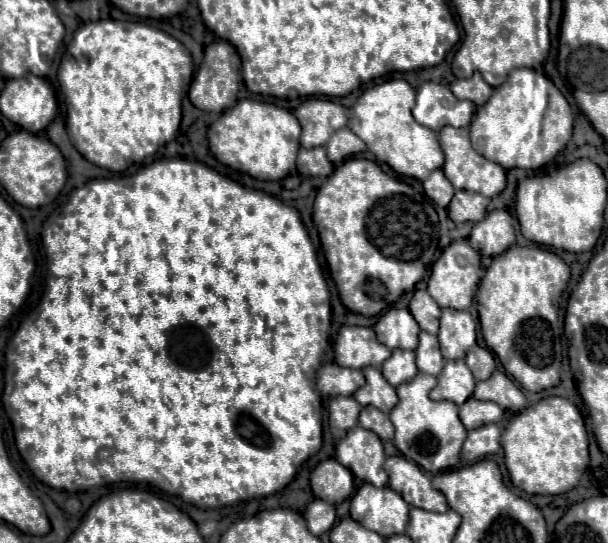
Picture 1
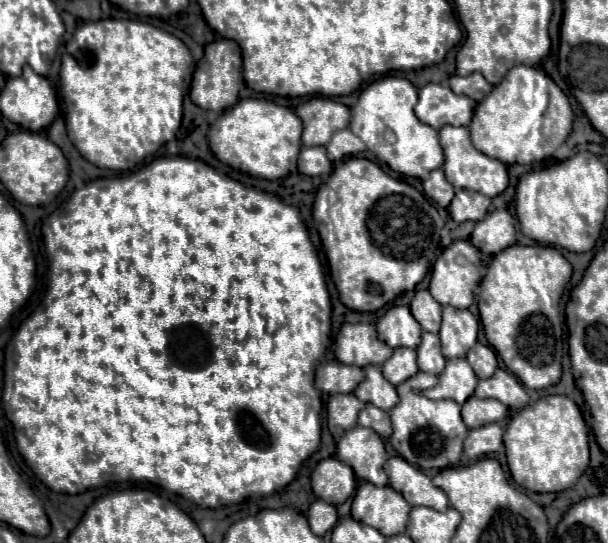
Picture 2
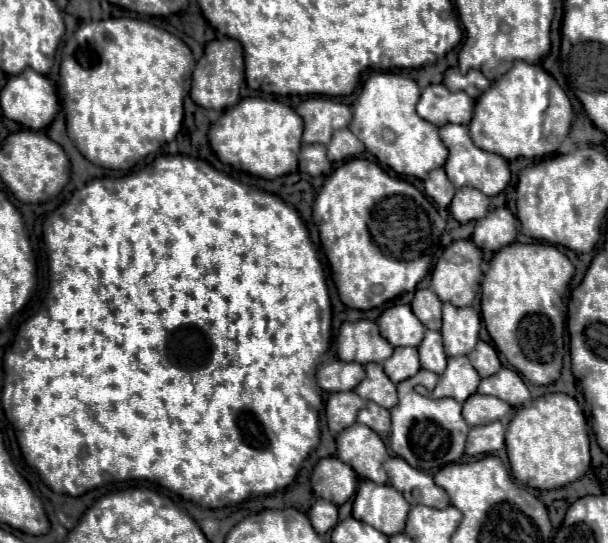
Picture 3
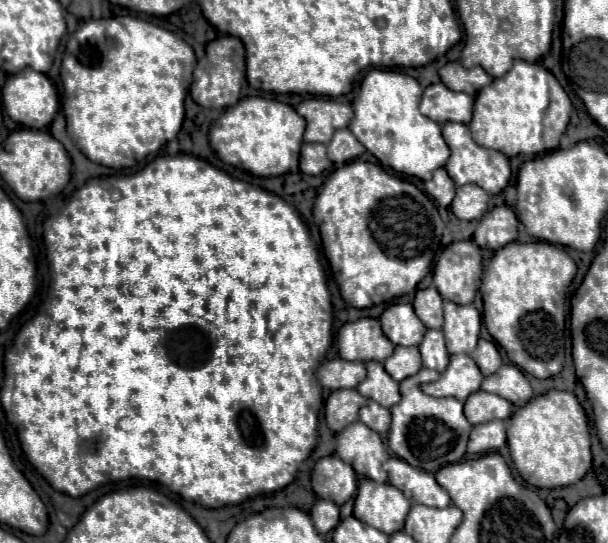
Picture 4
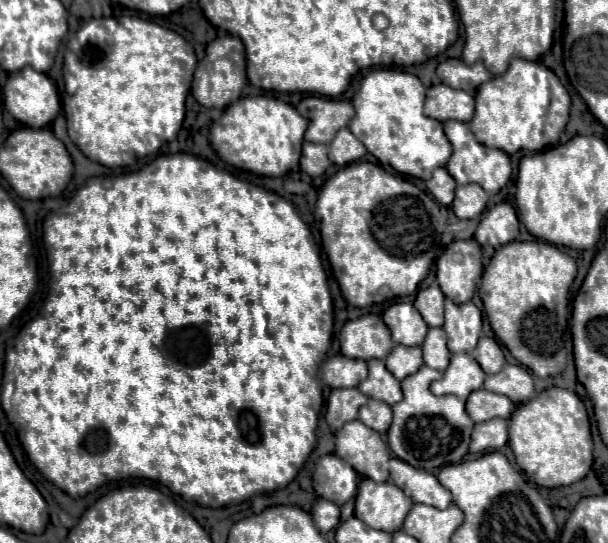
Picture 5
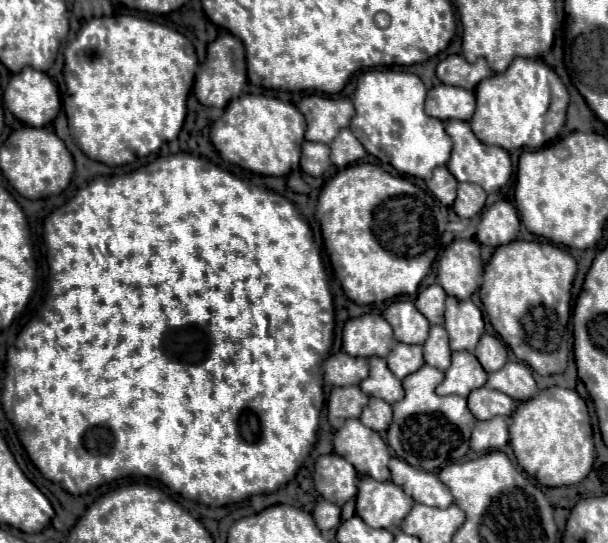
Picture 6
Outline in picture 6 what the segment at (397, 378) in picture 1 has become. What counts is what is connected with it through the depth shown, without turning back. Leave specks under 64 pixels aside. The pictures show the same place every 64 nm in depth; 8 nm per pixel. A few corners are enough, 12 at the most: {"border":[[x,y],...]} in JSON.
{"border":[[398,342],[386,362],[402,380],[424,364],[422,346]]}

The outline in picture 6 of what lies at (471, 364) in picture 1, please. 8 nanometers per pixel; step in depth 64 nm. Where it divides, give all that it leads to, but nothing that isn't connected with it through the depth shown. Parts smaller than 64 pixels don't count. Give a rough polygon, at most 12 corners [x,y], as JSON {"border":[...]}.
{"border":[[490,334],[480,338],[474,356],[482,368],[498,372],[506,364],[504,344]]}

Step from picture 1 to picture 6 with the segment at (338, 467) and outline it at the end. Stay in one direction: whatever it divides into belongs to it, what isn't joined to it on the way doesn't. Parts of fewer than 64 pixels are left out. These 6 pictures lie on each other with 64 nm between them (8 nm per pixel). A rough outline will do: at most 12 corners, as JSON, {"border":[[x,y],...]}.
{"border":[[342,456],[314,464],[320,496],[342,506],[356,496],[358,474]]}

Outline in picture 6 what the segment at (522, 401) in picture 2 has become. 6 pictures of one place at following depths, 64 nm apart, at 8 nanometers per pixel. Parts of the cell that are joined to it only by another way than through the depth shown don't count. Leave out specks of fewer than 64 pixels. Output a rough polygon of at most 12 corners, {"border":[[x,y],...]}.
{"border":[[508,362],[488,376],[486,388],[520,402],[538,392],[530,368]]}

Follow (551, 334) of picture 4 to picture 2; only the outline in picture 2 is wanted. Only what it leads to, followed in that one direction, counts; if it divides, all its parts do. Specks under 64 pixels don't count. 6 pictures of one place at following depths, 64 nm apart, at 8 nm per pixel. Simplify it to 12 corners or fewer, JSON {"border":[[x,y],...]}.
{"border":[[510,246],[480,284],[490,346],[532,390],[558,384],[570,262]]}

